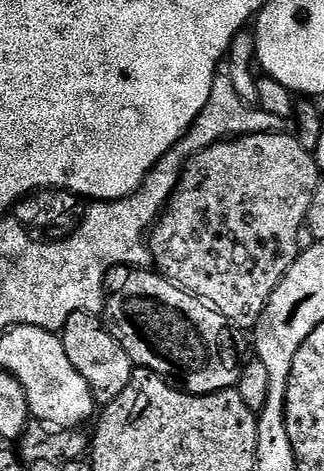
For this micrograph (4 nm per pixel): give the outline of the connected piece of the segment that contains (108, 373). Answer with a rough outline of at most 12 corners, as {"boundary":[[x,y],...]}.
{"boundary":[[98,315],[59,331],[94,403],[127,388],[133,361]]}

